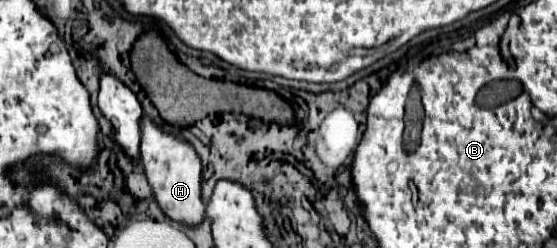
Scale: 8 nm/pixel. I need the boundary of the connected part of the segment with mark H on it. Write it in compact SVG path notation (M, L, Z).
M143 117L141 123L143 139L141 139L141 163L145 167L147 181L155 195L157 205L161 211L185 225L185 227L199 227L205 219L205 203L201 199L201 161L195 149L181 139L181 135L163 133L149 117Z

